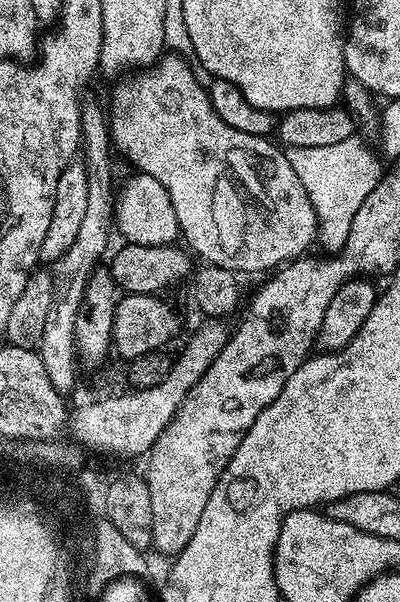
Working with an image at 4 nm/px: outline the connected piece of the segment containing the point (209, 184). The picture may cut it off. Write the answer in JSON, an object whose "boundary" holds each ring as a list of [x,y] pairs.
{"boundary":[[[164,54],[158,63],[119,82],[123,81],[115,87],[111,107],[109,103],[112,144],[118,152],[124,151],[128,161],[136,163],[142,174],[165,185],[169,201],[173,201],[173,209],[177,212],[182,242],[196,256],[199,254],[204,264],[212,263],[236,273],[271,273],[310,252],[307,250],[311,243],[313,247],[319,234],[319,218],[286,154],[274,142],[271,144],[270,138],[241,132],[226,124],[214,111],[206,86],[202,82],[199,84],[185,60]]]}

